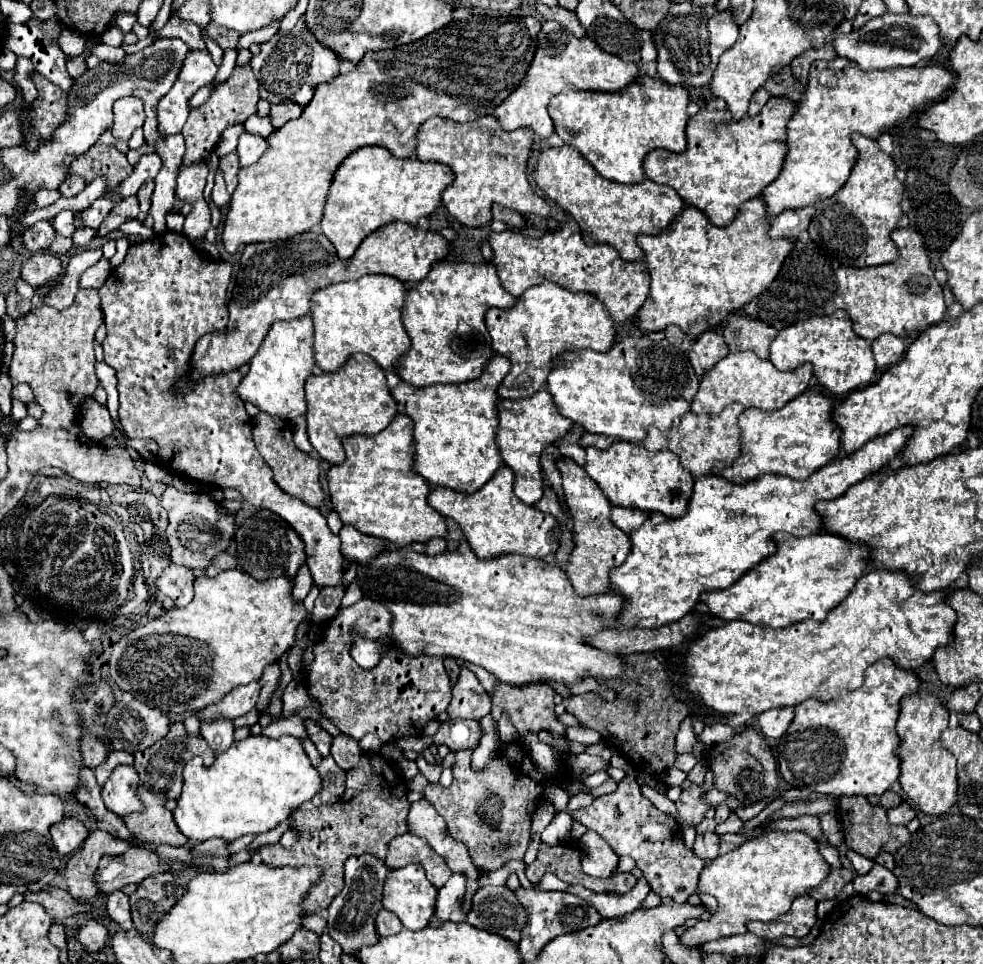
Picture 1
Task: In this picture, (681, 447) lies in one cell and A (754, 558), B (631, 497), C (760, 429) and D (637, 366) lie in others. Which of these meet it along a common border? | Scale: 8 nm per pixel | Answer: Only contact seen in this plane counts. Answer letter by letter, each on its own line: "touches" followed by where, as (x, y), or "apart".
A: touches (704, 475)
B: touches (681, 463)
C: touches (741, 444)
D: touches (677, 419)

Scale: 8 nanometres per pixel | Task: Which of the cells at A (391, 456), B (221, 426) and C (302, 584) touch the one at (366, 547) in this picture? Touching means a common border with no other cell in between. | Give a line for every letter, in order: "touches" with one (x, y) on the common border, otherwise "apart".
A: touches (365, 533)
B: touches (341, 550)
C: apart

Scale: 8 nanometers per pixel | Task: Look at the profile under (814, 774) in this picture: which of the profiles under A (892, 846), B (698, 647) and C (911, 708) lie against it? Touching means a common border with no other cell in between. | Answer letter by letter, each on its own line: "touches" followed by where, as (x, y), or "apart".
A: touches (852, 795)
B: touches (863, 681)
C: touches (899, 735)

